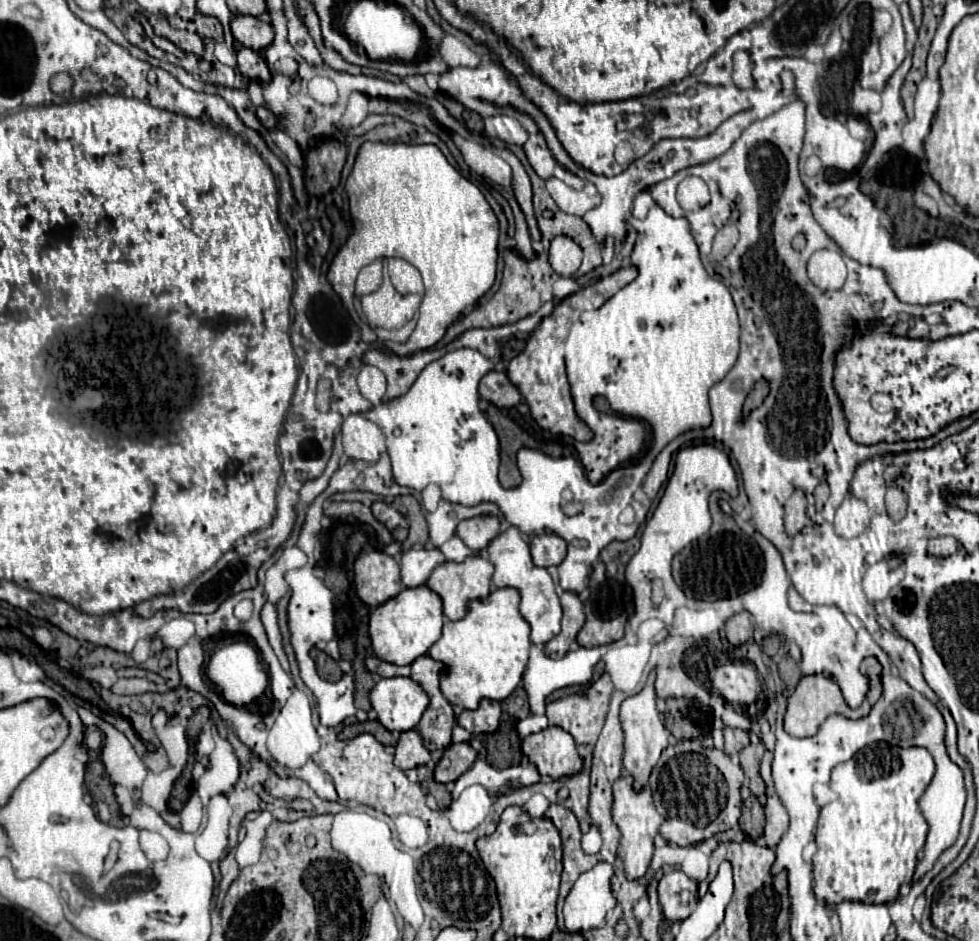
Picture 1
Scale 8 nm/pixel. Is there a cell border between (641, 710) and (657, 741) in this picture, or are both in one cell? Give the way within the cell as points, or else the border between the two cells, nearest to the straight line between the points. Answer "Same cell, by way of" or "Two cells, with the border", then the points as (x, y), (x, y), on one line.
Same cell, by way of (655, 723)

